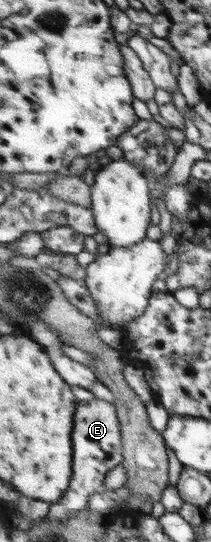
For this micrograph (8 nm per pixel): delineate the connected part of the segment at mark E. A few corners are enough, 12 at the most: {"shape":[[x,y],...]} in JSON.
{"shape":[[78,401],[74,475],[45,519],[69,521],[124,464],[114,402]]}

